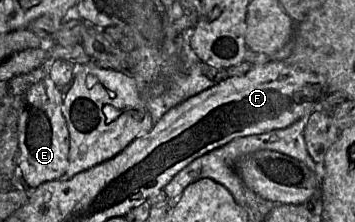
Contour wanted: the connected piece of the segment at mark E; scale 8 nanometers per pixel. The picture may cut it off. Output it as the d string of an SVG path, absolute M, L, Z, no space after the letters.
M49 76L34 83L20 95L17 120L18 169L27 185L33 189L44 182L60 179L68 168L70 138L62 105L60 87Z

